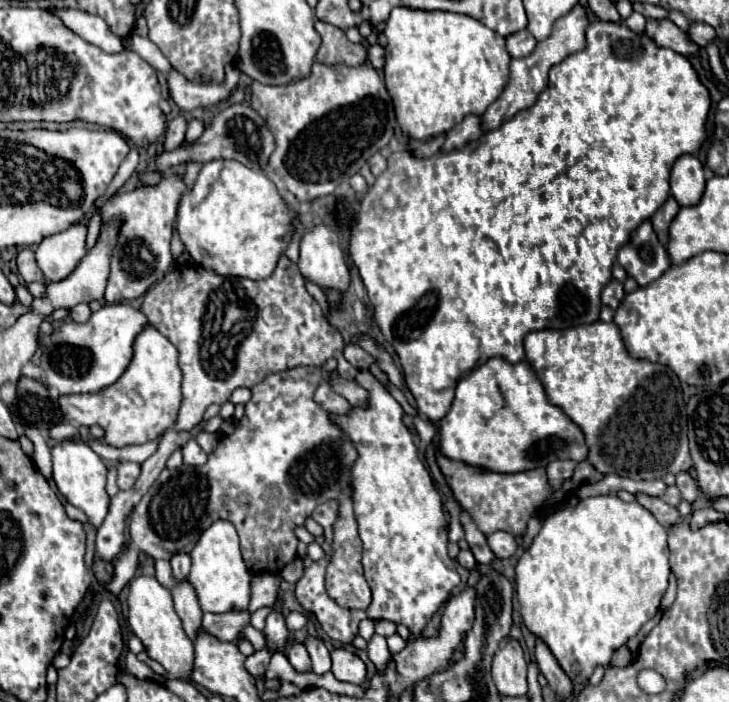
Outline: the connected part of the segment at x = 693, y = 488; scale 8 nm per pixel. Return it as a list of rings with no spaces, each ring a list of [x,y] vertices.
[[[679,472],[679,474],[677,474],[677,488],[681,490],[681,496],[683,496],[683,500],[687,500],[687,502],[693,502],[693,500],[697,498],[697,492],[699,492],[699,488],[697,488],[697,482],[695,482],[695,478],[693,478],[689,472]]]

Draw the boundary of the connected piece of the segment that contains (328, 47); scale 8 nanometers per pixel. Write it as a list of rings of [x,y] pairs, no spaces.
[[[315,22],[317,32],[323,38],[323,44],[317,52],[317,62],[321,64],[345,64],[345,66],[361,66],[367,62],[367,48],[361,44],[353,44],[347,40],[343,30],[329,26],[327,22]]]

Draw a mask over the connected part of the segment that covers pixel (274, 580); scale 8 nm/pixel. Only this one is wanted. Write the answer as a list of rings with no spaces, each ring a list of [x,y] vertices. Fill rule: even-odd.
[[[262,572],[252,576],[251,582],[251,599],[249,610],[255,612],[261,606],[273,606],[279,594],[279,584],[281,584],[281,576],[275,572]]]

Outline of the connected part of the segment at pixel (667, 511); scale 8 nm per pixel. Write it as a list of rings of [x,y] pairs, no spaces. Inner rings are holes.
[[[637,492],[635,494],[635,500],[641,504],[641,506],[645,506],[663,526],[673,526],[681,516],[679,516],[679,510],[677,508],[673,508],[673,506],[669,506],[669,504],[665,504],[661,498],[653,498],[653,496],[647,496],[647,494],[643,494],[643,492]]]

